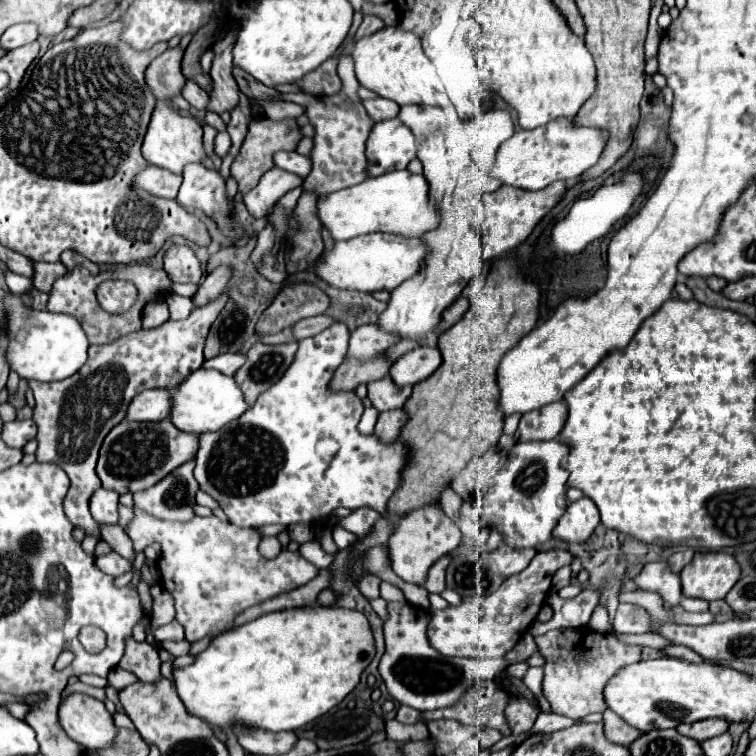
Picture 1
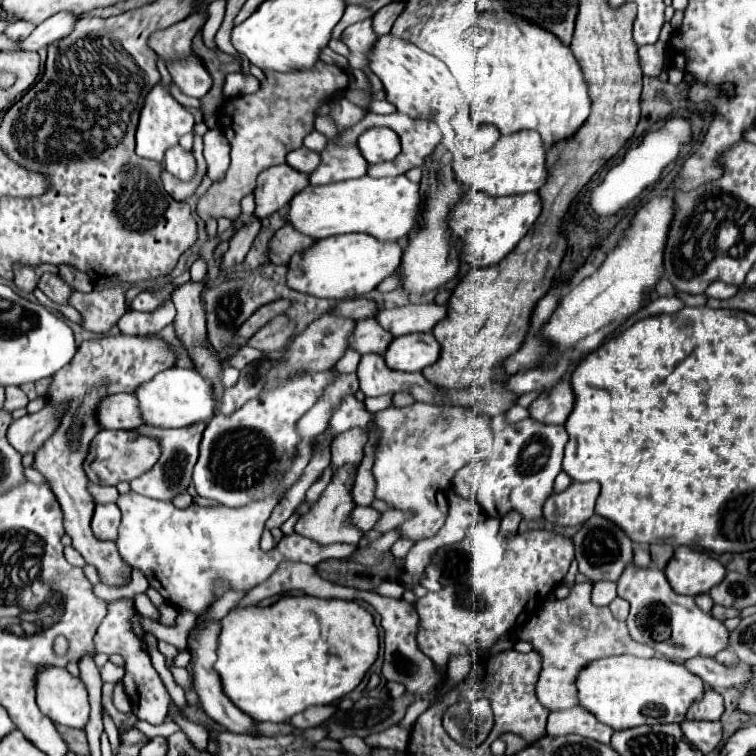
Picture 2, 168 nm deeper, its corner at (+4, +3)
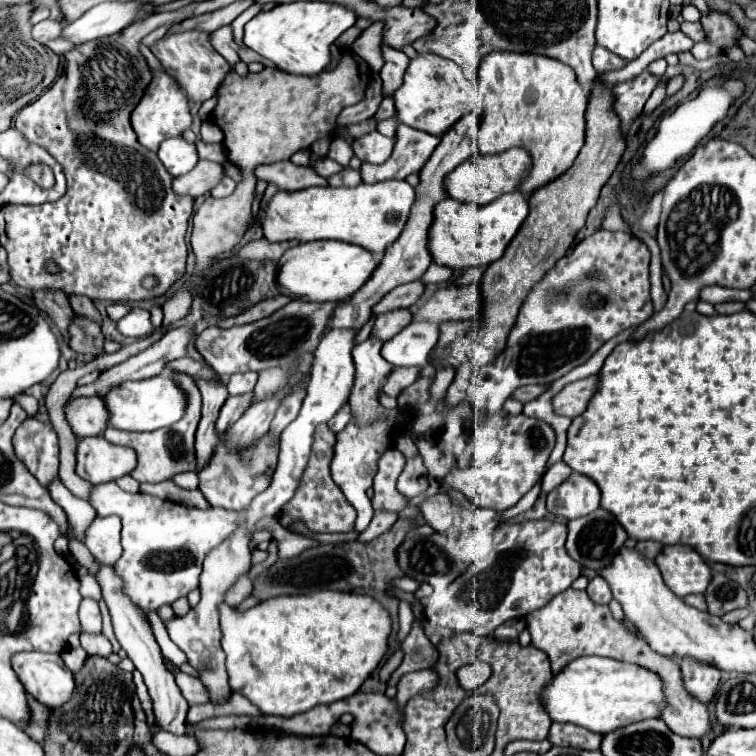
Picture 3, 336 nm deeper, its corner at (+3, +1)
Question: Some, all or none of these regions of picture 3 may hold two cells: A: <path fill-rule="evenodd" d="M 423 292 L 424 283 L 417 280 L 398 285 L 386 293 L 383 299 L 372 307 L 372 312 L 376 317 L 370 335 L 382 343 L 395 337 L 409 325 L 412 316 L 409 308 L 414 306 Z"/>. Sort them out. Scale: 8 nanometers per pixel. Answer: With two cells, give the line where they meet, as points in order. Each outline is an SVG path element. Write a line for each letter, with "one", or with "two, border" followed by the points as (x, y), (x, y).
A: two, border (408, 309), (396, 308), (376, 315)

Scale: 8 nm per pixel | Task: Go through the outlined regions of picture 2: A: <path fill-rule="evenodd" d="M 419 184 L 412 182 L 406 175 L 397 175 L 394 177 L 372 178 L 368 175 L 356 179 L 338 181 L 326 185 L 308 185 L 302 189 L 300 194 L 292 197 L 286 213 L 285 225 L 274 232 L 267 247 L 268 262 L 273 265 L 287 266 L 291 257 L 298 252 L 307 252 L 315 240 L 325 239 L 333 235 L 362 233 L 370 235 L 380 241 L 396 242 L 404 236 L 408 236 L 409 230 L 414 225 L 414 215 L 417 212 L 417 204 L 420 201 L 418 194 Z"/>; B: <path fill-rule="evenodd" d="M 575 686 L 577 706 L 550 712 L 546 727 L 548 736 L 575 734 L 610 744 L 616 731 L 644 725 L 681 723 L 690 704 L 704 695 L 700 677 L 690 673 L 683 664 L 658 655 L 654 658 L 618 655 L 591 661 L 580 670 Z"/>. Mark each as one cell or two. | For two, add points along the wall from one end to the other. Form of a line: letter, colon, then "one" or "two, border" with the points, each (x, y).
A: two, border (286, 224), (288, 223), (296, 230), (315, 239)
B: two, border (577, 706), (581, 706), (614, 732)

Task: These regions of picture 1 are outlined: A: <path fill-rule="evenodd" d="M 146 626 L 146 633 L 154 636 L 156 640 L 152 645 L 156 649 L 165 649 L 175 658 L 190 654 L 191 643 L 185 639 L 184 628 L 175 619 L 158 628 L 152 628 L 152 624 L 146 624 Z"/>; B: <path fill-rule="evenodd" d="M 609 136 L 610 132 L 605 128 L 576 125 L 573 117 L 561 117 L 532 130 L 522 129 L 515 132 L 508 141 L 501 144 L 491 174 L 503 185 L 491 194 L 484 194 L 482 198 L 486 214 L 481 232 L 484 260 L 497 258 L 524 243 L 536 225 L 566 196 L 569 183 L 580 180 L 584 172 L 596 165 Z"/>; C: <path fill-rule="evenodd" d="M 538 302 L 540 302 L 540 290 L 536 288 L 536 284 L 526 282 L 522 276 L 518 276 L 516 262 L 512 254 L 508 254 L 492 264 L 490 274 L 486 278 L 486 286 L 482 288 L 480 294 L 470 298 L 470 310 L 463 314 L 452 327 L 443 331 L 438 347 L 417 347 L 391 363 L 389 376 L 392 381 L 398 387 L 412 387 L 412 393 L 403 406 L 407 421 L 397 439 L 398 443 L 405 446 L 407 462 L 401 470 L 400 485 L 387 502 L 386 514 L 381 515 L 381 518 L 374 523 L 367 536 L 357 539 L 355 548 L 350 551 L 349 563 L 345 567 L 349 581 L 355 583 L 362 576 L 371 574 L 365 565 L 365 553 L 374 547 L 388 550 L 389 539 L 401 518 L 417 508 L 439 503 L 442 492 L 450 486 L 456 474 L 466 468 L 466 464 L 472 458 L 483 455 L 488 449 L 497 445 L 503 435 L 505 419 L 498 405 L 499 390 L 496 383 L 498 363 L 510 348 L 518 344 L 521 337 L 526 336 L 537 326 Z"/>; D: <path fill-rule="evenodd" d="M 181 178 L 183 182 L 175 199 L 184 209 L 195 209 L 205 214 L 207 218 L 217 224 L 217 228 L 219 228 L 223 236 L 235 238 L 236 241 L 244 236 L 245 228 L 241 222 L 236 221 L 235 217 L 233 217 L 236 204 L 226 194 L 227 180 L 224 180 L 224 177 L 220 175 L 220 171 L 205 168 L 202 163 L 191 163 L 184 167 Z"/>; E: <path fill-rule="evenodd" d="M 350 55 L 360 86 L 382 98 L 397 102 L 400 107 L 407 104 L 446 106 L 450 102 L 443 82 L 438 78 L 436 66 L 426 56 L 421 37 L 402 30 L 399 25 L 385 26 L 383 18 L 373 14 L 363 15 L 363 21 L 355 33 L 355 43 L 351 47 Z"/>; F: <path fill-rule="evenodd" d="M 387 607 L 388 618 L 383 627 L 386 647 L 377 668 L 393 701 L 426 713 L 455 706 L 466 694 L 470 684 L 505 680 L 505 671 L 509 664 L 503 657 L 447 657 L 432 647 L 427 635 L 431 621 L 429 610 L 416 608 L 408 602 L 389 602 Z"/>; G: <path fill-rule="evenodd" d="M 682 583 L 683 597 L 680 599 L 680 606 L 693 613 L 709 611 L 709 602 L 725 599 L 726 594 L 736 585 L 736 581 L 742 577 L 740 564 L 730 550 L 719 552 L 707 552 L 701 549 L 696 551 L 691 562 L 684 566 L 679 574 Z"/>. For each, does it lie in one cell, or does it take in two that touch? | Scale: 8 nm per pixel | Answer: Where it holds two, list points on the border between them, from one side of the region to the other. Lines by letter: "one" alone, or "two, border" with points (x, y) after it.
A: two, border (184, 638), (170, 639), (156, 641)
B: two, border (569, 182), (557, 179), (539, 190), (529, 190), (508, 184), (503, 185)
C: two, border (438, 347), (441, 355), (439, 366), (429, 376), (412, 387)
D: one
E: two, border (385, 27), (364, 35), (355, 41)
F: one
G: two, border (683, 596), (702, 598), (708, 603)

